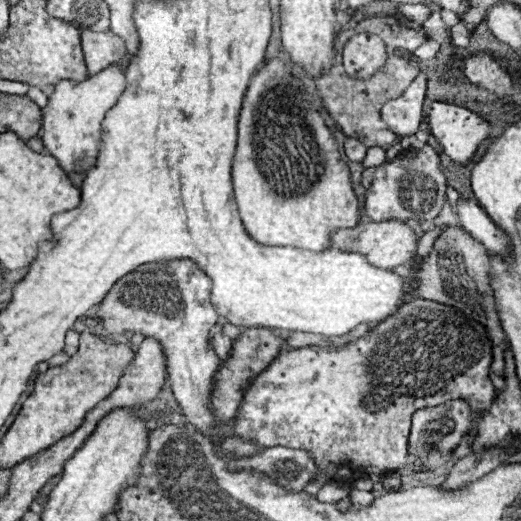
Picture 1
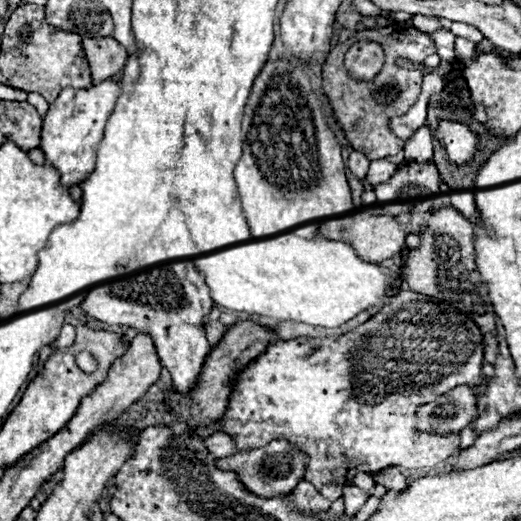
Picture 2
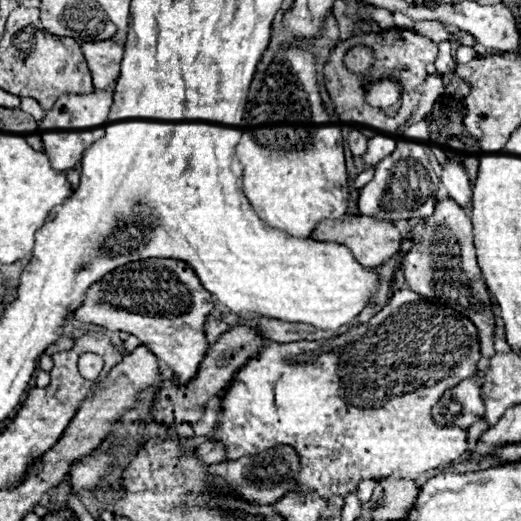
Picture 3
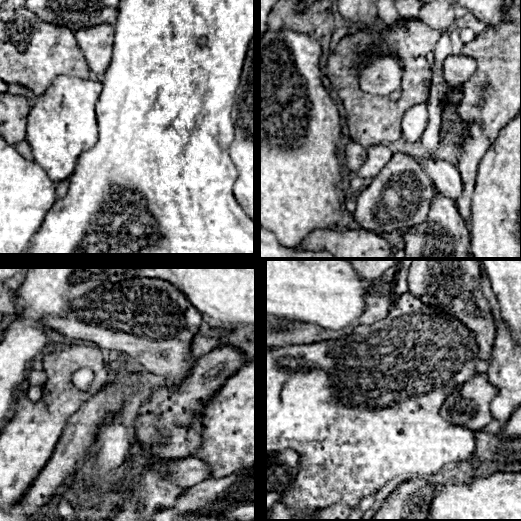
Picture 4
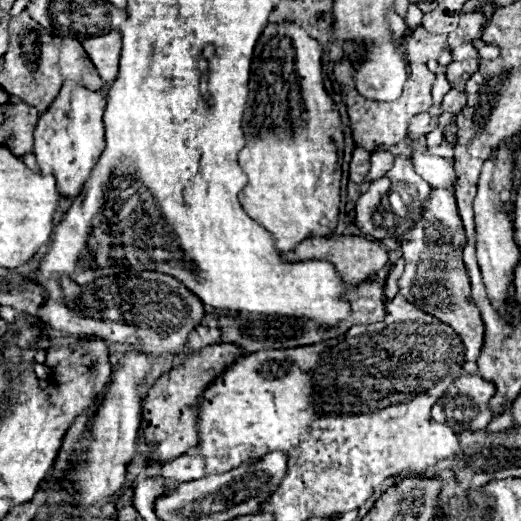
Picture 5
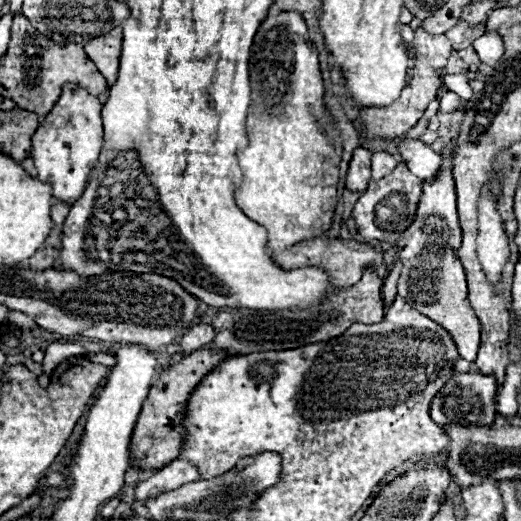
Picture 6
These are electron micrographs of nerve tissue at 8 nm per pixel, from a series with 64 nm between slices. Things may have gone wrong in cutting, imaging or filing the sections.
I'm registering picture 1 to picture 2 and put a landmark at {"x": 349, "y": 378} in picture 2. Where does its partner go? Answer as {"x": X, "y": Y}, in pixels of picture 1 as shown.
{"x": 351, "y": 385}

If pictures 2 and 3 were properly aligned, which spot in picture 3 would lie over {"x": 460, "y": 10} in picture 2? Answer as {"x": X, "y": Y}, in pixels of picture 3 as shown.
{"x": 457, "y": 15}

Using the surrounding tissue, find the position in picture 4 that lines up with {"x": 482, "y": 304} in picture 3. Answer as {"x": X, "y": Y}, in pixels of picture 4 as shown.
{"x": 487, "y": 310}

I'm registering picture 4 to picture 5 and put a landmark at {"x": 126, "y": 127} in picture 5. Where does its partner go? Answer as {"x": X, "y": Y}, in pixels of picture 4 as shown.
{"x": 118, "y": 119}

